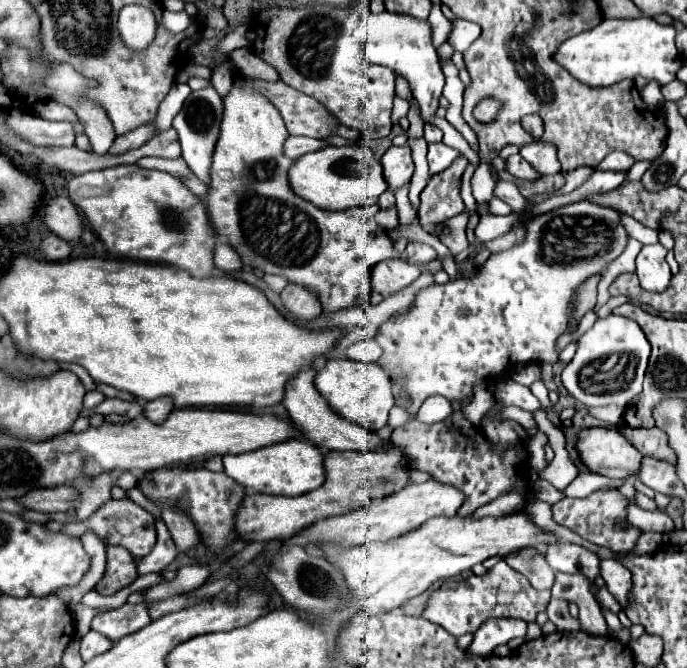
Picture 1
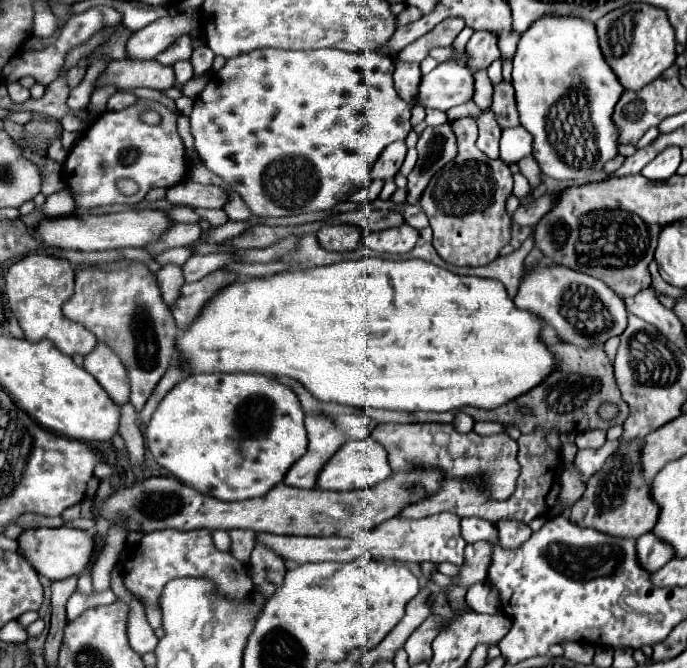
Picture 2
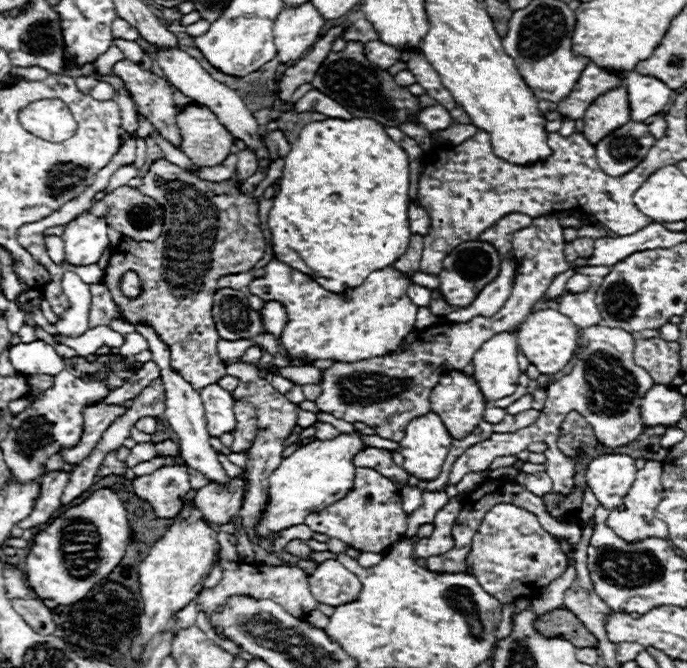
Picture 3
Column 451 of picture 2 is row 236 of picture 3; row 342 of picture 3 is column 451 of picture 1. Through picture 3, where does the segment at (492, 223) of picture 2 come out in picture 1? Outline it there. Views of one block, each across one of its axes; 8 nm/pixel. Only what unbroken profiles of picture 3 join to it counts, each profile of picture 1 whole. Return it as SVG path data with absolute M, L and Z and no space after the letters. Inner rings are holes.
M464 156L444 172L434 174L426 188L420 194L420 208L418 208L418 222L422 228L440 224L464 210L464 202L460 198L460 180L468 166Z

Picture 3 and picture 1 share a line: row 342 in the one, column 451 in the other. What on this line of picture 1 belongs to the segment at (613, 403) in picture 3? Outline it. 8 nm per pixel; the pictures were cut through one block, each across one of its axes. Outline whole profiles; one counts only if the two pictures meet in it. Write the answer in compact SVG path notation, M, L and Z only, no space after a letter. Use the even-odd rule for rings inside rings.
M500 560L494 568L490 568L484 576L468 576L460 582L460 578L450 578L446 582L442 582L440 588L430 592L430 598L426 602L424 608L424 618L442 626L444 630L448 630L452 636L462 636L468 632L476 632L490 616L492 618L520 618L524 622L534 622L538 612L544 612L546 606L550 602L550 590L536 590L532 588L532 584L526 580L526 576L522 576L520 572L512 570L504 560Z

